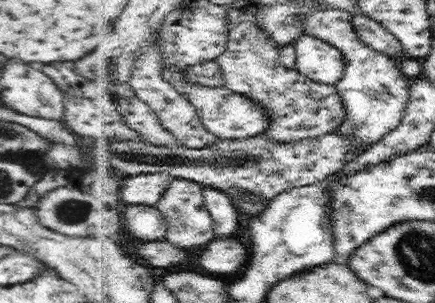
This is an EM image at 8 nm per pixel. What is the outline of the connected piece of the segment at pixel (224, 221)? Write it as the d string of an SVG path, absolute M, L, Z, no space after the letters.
M205 187L208 208L216 221L218 238L230 238L242 226L241 209L234 198L222 189Z

